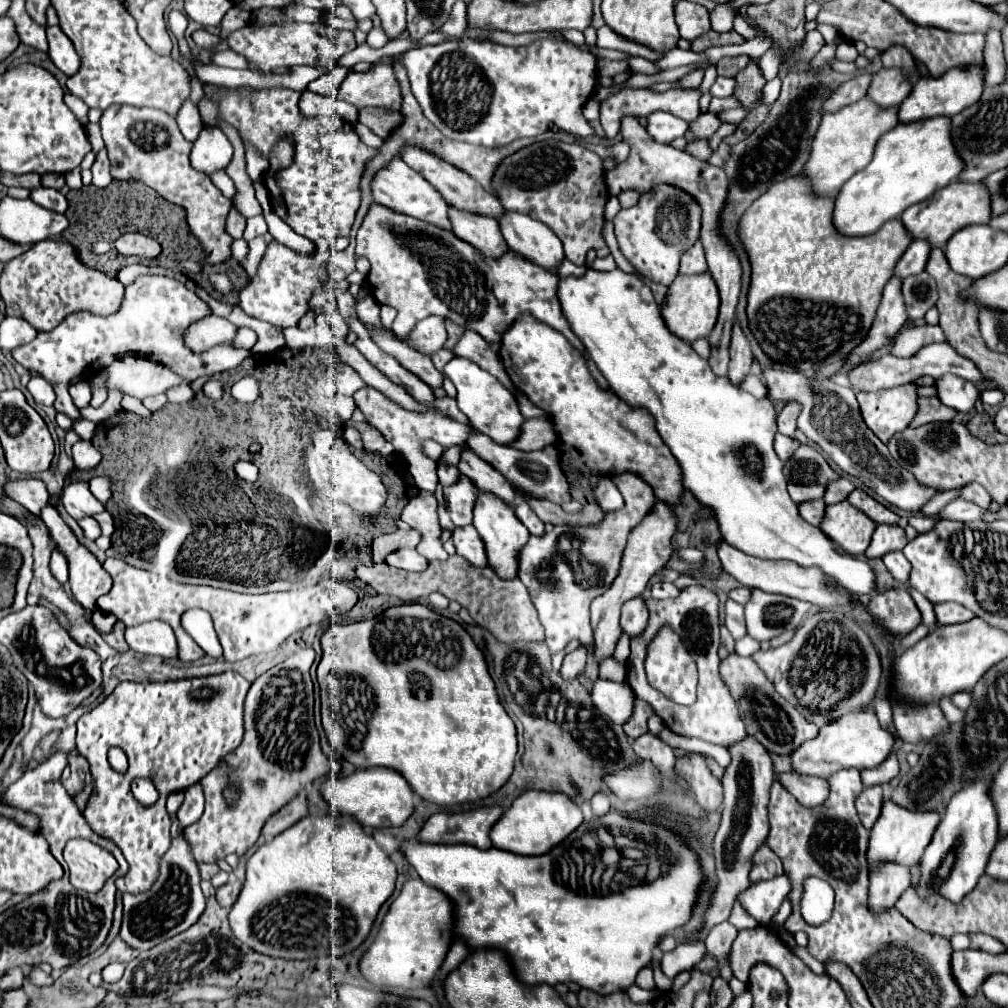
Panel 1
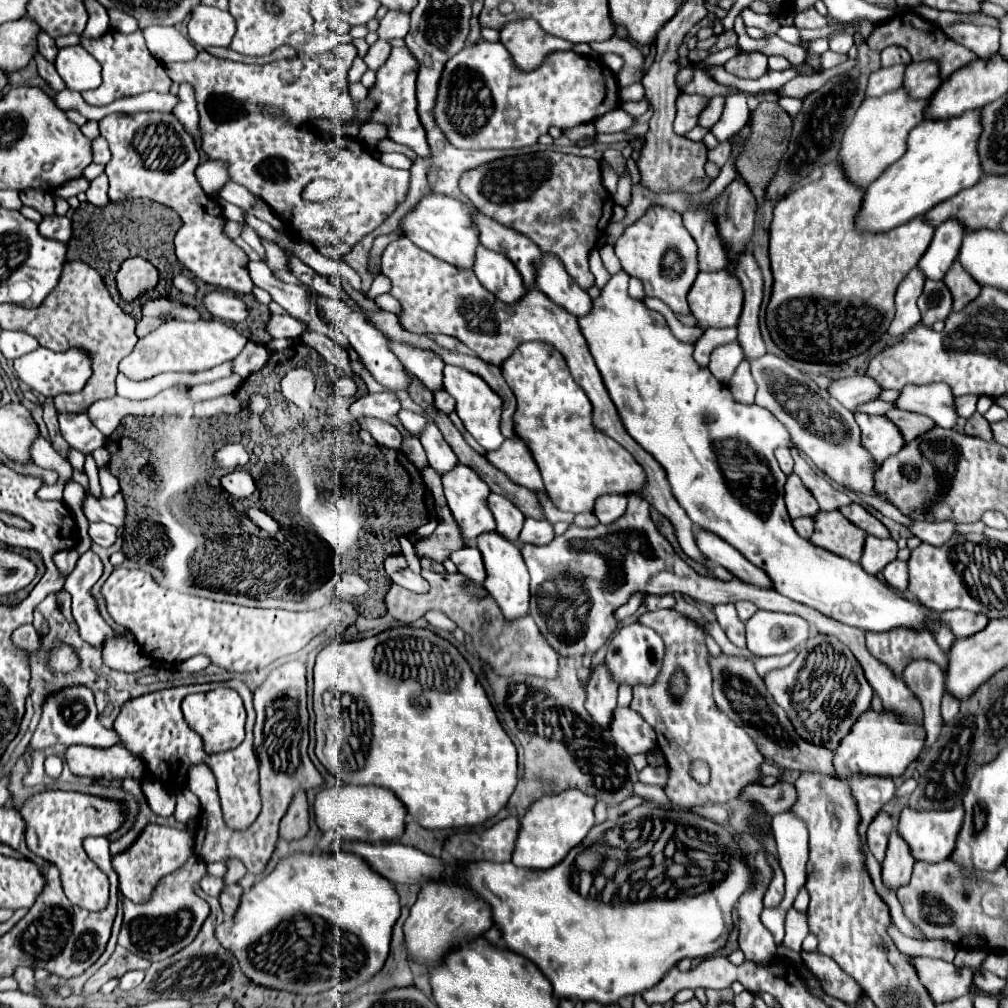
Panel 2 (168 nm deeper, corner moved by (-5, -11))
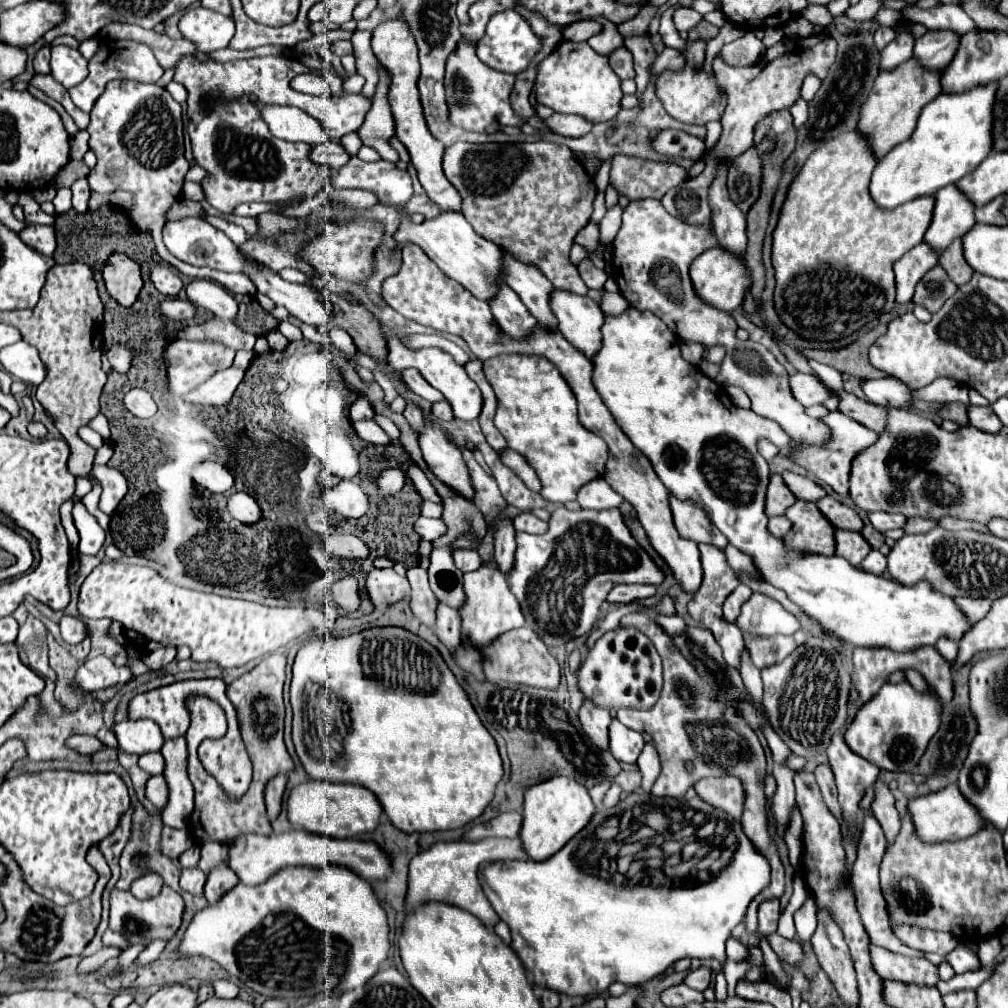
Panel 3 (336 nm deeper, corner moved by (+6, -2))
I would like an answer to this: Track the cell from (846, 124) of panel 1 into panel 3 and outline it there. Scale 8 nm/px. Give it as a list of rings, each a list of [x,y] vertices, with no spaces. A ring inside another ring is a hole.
[[[913,58],[901,64],[901,68],[895,68],[893,72],[879,72],[867,100],[859,108],[859,122],[855,128],[855,132],[865,138],[877,160],[881,160],[891,148],[895,148],[913,134],[921,108],[929,104],[937,94],[941,94],[939,76],[941,70],[929,72],[921,68]]]

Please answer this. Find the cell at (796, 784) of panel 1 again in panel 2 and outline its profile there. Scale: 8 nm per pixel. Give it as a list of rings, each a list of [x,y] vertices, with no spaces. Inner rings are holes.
[[[778,781],[772,787],[752,783],[752,785],[746,785],[738,795],[738,799],[746,801],[746,803],[756,801],[764,809],[764,813],[768,813],[770,817],[788,811],[796,803],[796,797],[798,795],[796,795],[794,785],[790,785],[786,781]]]

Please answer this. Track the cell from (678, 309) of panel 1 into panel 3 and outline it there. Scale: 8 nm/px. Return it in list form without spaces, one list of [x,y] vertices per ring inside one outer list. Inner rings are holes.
[[[711,248],[705,250],[701,256],[697,256],[689,268],[689,276],[693,282],[693,290],[695,294],[709,304],[711,308],[723,310],[723,312],[731,312],[737,310],[741,306],[741,300],[745,296],[745,290],[751,286],[751,272],[745,266],[743,260],[739,260],[737,256],[721,250],[721,248]]]

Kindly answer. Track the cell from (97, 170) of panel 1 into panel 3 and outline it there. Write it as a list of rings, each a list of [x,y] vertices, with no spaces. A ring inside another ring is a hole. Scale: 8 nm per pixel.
[[[81,178],[77,180],[73,186],[73,208],[77,212],[85,212],[87,210],[87,204],[89,204],[89,196],[91,196],[91,188],[89,188],[89,182],[87,178]]]

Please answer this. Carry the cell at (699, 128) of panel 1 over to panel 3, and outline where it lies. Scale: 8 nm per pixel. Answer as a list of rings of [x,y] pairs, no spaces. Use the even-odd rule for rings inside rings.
[[[617,154],[611,166],[611,184],[629,200],[661,198],[667,190],[689,178],[687,170],[673,160],[653,162],[645,158]]]

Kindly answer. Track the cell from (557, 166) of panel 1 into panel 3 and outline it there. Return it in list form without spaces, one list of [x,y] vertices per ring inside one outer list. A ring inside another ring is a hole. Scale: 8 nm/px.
[[[553,142],[453,144],[445,150],[443,172],[461,194],[461,212],[477,234],[507,248],[519,260],[537,264],[555,288],[587,294],[589,288],[569,260],[569,252],[573,238],[591,218],[597,188],[567,146]]]

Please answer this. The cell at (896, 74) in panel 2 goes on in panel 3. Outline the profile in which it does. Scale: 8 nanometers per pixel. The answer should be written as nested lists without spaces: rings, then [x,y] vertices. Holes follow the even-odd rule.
[[[897,36],[887,48],[881,50],[881,60],[879,60],[879,70],[893,70],[899,64],[907,62],[913,56],[913,36]]]

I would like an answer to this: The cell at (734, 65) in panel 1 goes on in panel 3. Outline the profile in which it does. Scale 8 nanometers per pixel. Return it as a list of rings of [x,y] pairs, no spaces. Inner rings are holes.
[[[745,34],[743,38],[725,44],[721,48],[721,56],[729,66],[753,66],[765,54],[765,46],[753,34]]]

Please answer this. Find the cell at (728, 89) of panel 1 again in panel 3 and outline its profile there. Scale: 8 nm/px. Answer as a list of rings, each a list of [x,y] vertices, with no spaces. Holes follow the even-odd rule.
[[[553,114],[549,120],[545,120],[545,126],[549,130],[553,130],[555,134],[579,138],[579,136],[585,136],[587,132],[591,132],[591,128],[595,124],[591,120],[587,120],[585,116],[577,116],[577,114]]]

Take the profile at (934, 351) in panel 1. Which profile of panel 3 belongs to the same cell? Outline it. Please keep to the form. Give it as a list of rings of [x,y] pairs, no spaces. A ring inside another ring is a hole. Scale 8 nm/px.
[[[791,374],[791,390],[793,396],[803,404],[803,406],[813,406],[813,404],[823,404],[829,398],[829,386],[815,374]]]

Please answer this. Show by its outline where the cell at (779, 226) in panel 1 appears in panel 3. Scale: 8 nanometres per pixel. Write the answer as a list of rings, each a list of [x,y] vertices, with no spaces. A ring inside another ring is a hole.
[[[845,132],[841,136],[837,136],[835,140],[829,140],[829,144],[823,144],[821,148],[817,148],[803,164],[803,168],[797,172],[797,176],[793,178],[785,202],[781,206],[781,214],[777,220],[777,226],[773,230],[773,250],[771,250],[771,260],[773,260],[773,268],[775,268],[775,310],[781,318],[781,322],[791,328],[793,332],[797,332],[801,338],[805,340],[817,340],[817,342],[833,342],[839,340],[843,336],[849,336],[857,330],[861,330],[865,324],[877,320],[881,314],[887,314],[893,310],[895,306],[895,280],[893,280],[893,264],[895,260],[899,260],[905,252],[909,252],[913,246],[917,246],[923,240],[925,230],[929,228],[931,222],[931,214],[933,214],[933,204],[935,204],[935,196],[921,196],[921,200],[913,200],[909,204],[901,204],[901,208],[893,208],[893,210],[885,210],[885,208],[877,208],[869,196],[869,176],[875,168],[875,156],[869,150],[869,146],[865,144],[865,140],[857,134],[857,132]]]

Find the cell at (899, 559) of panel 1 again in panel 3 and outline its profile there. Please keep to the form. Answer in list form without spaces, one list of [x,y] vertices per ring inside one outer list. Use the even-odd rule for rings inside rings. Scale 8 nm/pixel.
[[[873,550],[861,562],[861,568],[865,568],[867,572],[873,572],[873,574],[885,574],[885,570],[887,570],[887,556],[883,556],[879,550]]]

